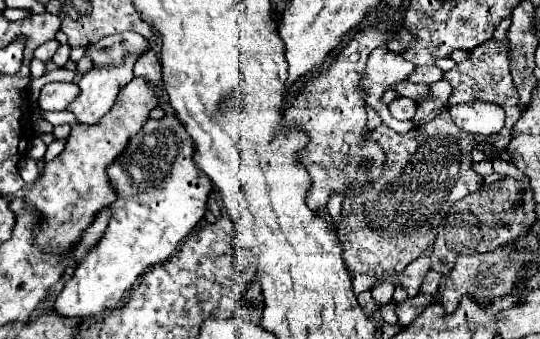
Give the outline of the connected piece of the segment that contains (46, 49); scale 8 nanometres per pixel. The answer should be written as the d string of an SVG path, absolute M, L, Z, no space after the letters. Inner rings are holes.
M52 39L52 41L46 41L44 45L40 45L36 51L34 51L34 57L38 57L40 61L50 61L52 59L52 55L56 53L56 49L60 47L60 43L56 41L56 39Z

